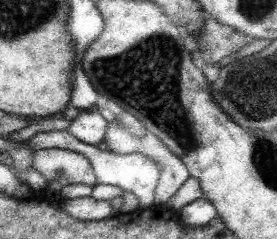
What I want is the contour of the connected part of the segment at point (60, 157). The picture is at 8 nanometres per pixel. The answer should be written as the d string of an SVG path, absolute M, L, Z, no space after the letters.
M46 148L33 151L31 156L31 168L38 171L47 181L55 181L56 184L48 184L44 193L48 199L61 199L62 186L69 184L85 184L93 187L95 183L94 171L89 161L75 151Z

